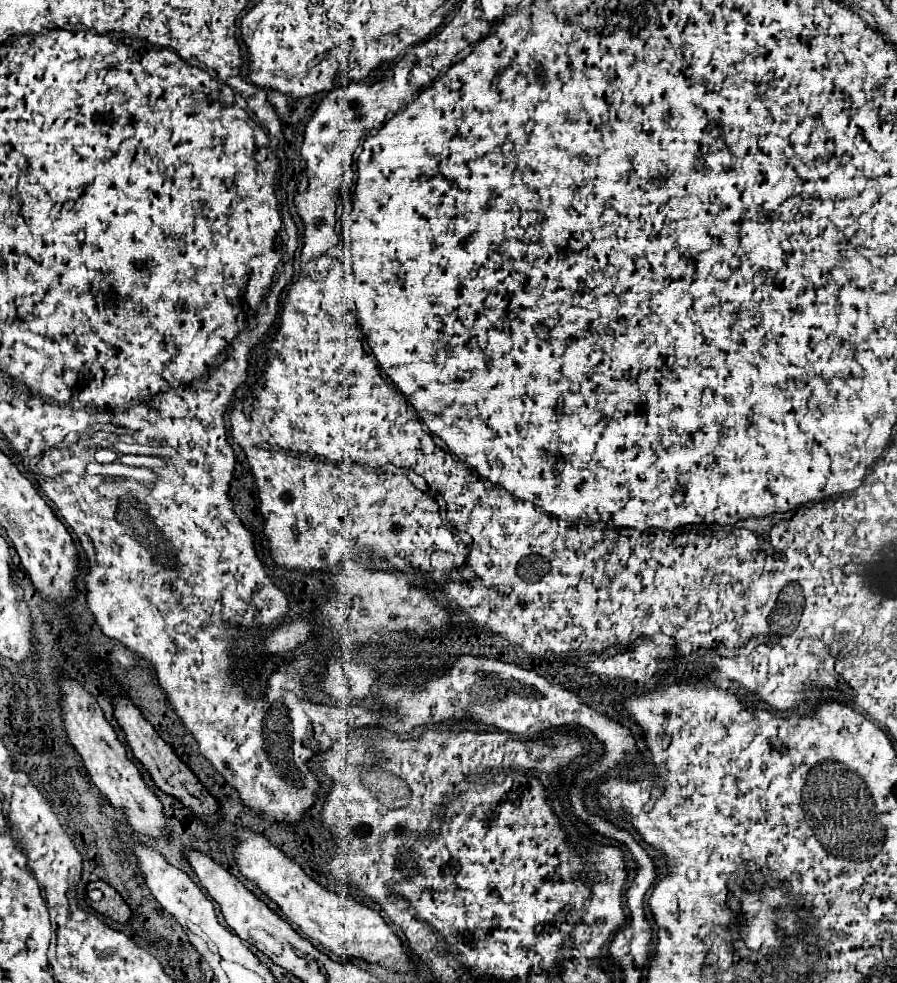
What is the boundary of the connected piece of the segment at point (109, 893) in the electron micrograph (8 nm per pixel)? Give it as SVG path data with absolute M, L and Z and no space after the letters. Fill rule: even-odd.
M95 880L95 882L89 882L87 888L99 888L103 892L103 898L99 902L93 902L93 910L101 912L103 916L115 920L115 922L127 922L129 916L131 916L131 910L129 906L123 902L123 898L115 892L115 888L111 888L107 882L103 880Z

